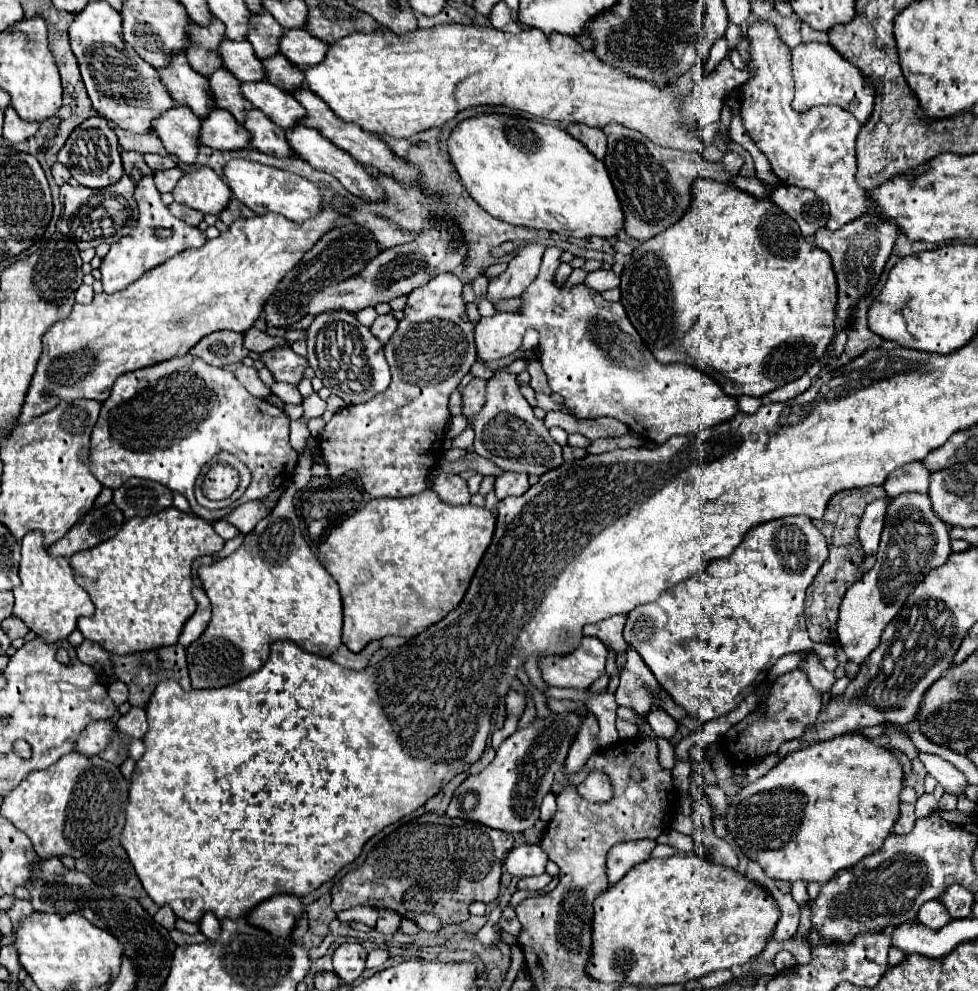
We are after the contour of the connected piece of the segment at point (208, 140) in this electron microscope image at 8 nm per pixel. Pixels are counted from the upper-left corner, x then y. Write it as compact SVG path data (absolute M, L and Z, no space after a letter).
M215 108L203 118L201 144L217 150L243 150L251 148L251 132L237 124L231 112Z

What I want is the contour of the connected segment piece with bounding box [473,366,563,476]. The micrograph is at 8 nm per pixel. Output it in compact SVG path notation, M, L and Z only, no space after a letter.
M507 366L493 372L487 380L487 402L485 410L473 420L475 430L475 452L505 472L515 474L545 474L563 464L561 446L551 438L543 420L533 416L533 408L519 392L517 374L511 374Z

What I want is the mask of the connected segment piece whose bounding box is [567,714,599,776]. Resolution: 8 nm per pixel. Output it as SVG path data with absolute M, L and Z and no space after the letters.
M587 714L581 722L577 738L575 738L575 742L569 750L569 756L567 756L567 776L577 772L585 764L585 760L599 748L597 732L599 732L597 718L593 714Z

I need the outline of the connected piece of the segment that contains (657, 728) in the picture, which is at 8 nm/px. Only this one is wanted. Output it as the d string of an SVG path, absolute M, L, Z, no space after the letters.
M653 708L651 712L647 712L645 718L647 718L647 722L651 724L655 736L663 736L663 738L667 738L667 740L673 738L673 734L675 734L675 730L677 730L677 722L675 722L665 710Z

